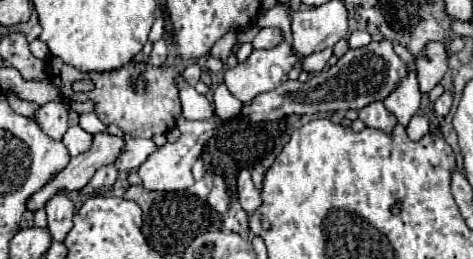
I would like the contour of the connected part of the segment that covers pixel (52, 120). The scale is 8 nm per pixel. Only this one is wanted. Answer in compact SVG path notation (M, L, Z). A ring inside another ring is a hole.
M58 101L42 105L36 115L36 123L40 125L40 129L54 141L62 141L68 129L66 121L68 121L68 109L64 103L58 103Z

